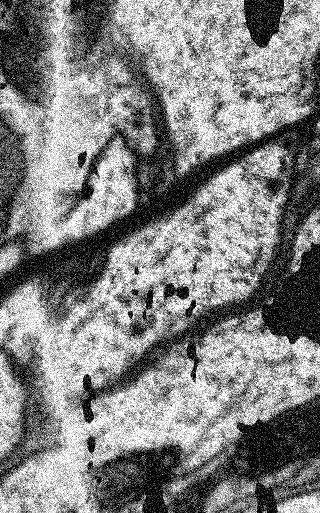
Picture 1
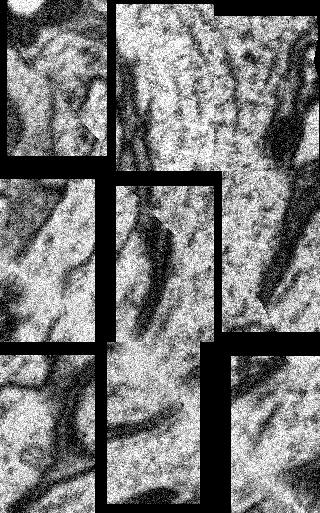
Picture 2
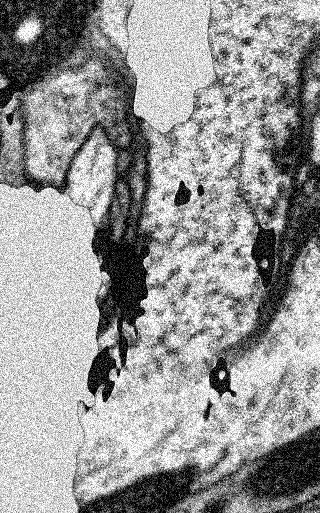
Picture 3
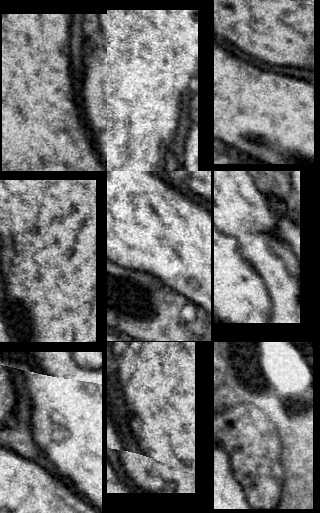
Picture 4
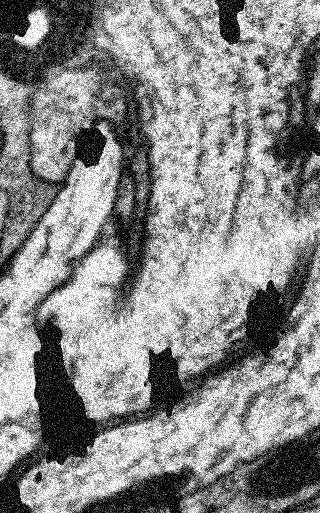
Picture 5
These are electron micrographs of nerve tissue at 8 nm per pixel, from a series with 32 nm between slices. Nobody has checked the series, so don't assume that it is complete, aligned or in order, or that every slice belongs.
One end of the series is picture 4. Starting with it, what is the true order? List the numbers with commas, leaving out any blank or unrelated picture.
4, 2, 5, 3, 1

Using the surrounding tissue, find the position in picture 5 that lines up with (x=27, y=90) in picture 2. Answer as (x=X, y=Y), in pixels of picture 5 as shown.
(x=8, y=102)

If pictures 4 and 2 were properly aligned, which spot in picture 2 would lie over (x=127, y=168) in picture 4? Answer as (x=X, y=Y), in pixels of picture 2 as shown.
(x=182, y=142)

